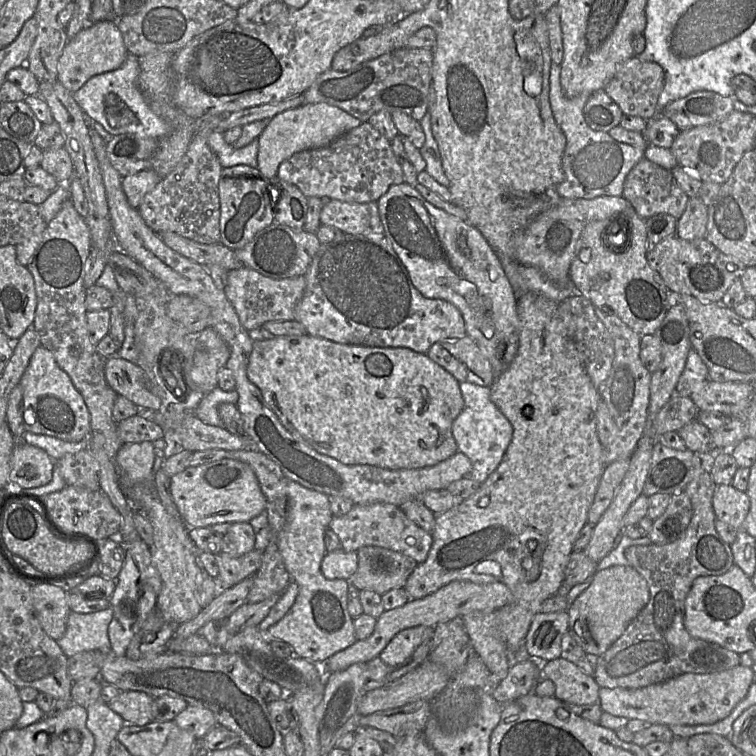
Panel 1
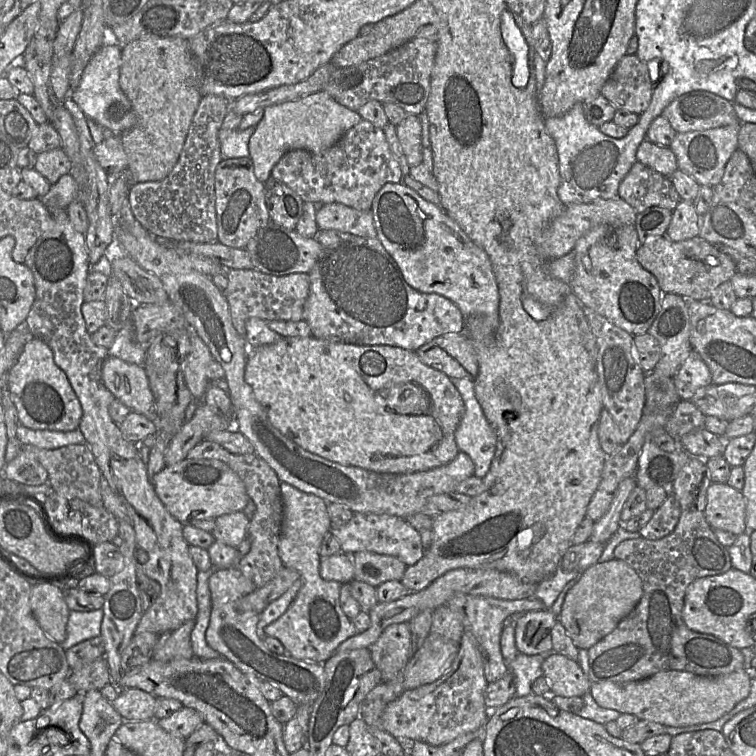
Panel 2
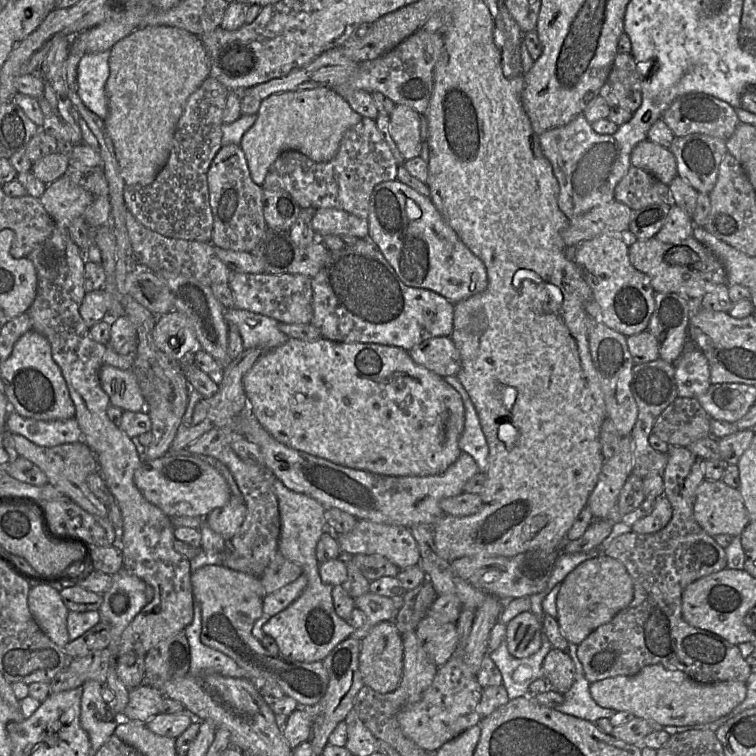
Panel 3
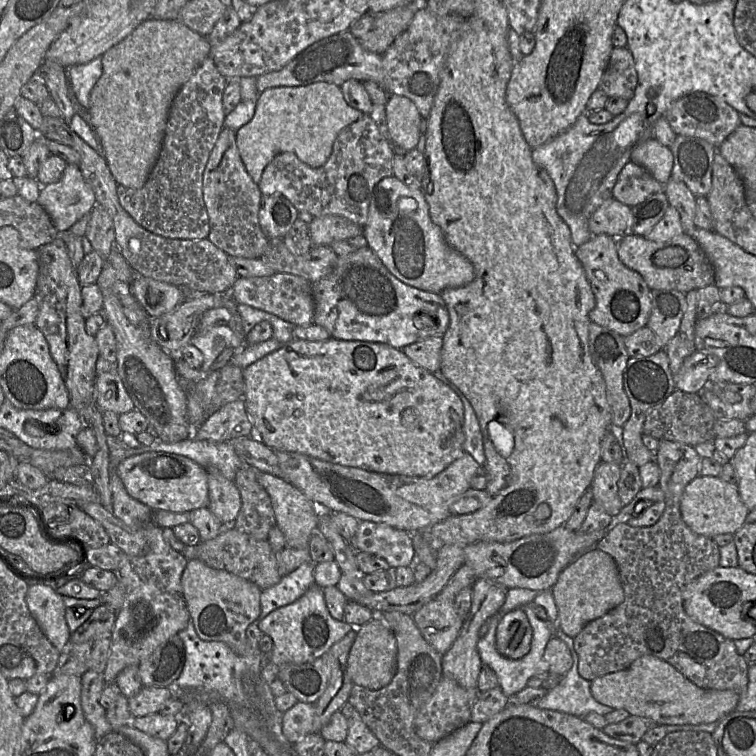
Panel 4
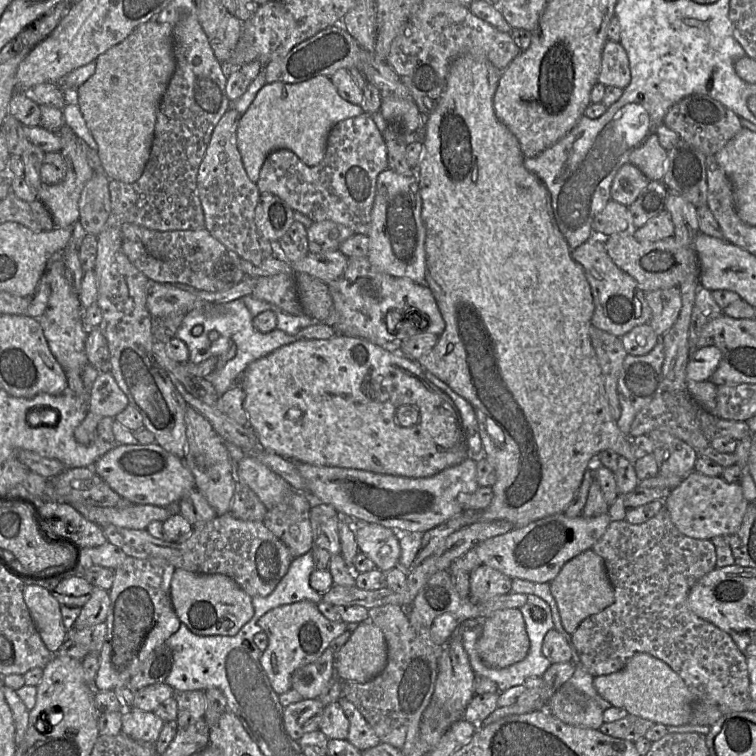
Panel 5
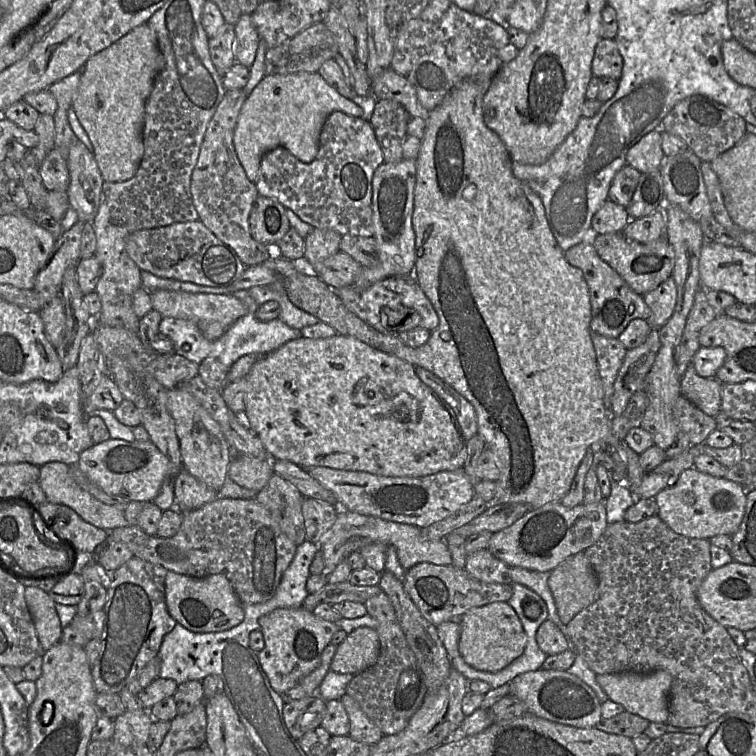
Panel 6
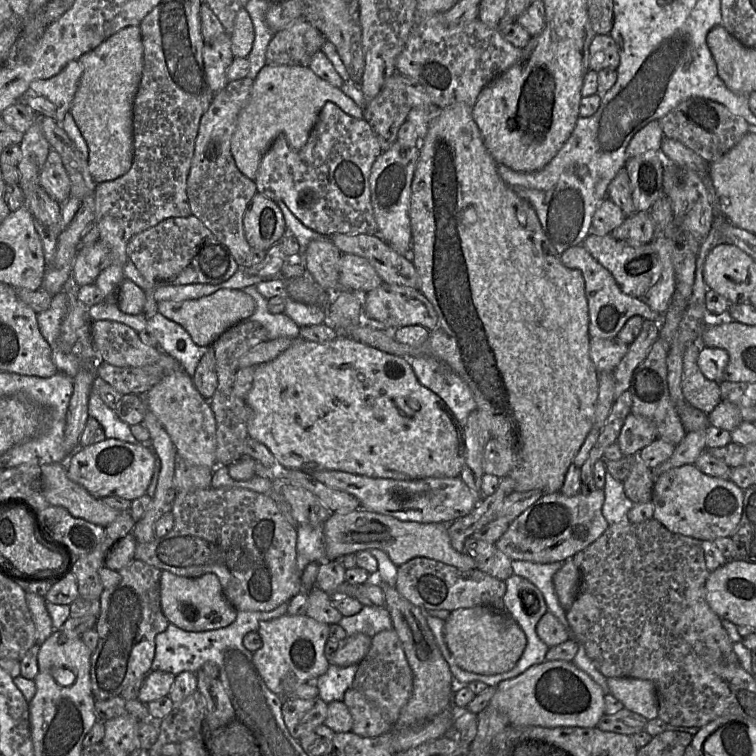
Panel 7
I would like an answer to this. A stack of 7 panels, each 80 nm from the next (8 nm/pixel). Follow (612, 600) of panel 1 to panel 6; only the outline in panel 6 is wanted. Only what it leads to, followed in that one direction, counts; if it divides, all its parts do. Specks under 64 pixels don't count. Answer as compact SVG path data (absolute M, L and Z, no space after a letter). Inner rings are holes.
M579 552L551 571L548 586L562 623L568 625L576 614L595 601L598 581L589 560Z

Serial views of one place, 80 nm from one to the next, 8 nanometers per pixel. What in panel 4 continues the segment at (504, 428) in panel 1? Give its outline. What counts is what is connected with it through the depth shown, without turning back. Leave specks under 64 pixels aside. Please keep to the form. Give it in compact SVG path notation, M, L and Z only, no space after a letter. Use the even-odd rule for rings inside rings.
M434 372L432 374L445 385L449 386L461 399L464 408L464 452L471 455L479 465L484 466L486 459L484 453L483 437L473 407L464 394L444 375L442 375L440 372Z

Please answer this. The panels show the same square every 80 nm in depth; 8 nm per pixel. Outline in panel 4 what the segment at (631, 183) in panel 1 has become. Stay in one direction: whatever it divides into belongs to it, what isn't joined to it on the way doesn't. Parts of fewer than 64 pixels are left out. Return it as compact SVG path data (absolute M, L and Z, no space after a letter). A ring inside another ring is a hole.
M629 161L617 178L612 198L632 208L650 195L664 190L665 185L654 179L647 170Z

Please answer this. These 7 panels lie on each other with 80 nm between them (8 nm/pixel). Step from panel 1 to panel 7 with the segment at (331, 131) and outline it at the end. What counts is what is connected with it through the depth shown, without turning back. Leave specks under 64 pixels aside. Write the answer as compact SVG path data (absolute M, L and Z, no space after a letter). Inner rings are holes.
M266 63L254 80L249 102L239 114L237 126L231 139L231 154L239 171L250 180L255 181L262 157L279 137L285 137L293 150L298 151L302 149L317 122L321 109L327 102L334 103L343 112L356 119L364 118L364 108L358 106L340 88L321 79L308 67L271 65Z

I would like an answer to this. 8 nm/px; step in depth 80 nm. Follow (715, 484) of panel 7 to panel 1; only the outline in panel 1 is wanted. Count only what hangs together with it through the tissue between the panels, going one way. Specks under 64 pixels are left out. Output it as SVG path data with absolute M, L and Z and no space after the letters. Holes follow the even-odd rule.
M731 484L717 485L712 497L712 507L717 520L735 530L741 530L749 512L750 500L746 492L737 490Z

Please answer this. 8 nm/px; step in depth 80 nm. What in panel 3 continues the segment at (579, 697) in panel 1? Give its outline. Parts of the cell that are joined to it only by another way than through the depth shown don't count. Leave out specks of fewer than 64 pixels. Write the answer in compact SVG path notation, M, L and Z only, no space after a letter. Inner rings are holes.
M551 648L543 660L544 677L550 689L564 694L575 678L575 665L566 651Z

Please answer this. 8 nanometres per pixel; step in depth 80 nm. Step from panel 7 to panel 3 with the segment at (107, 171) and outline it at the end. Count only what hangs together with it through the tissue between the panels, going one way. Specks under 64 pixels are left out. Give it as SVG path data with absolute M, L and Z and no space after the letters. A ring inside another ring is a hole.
M164 25L139 27L109 51L108 114L103 121L124 182L146 186L166 165L186 102L210 75L210 58L199 36Z

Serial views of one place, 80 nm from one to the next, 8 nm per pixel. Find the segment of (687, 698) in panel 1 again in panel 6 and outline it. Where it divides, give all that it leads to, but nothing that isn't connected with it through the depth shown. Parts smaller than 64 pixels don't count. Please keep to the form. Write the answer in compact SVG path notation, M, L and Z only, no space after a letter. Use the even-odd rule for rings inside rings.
M657 670L650 674L622 672L615 674L598 674L596 680L609 699L621 704L627 712L637 714L648 721L665 723L669 717L668 696L672 676L665 670Z

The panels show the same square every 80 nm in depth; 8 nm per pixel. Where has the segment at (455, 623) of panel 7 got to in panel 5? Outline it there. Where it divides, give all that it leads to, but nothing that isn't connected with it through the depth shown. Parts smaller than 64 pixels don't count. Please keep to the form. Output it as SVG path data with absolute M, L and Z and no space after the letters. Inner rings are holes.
M518 608L493 612L484 620L476 643L481 661L492 668L506 668L523 660L529 647L525 622Z

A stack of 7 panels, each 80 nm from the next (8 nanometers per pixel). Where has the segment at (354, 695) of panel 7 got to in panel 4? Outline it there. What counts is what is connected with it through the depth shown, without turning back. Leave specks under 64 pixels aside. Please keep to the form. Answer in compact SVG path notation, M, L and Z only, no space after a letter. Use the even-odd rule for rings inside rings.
M346 702L342 706L341 712L348 724L348 733L344 742L357 754L369 752L380 745L379 739L366 725L355 707Z

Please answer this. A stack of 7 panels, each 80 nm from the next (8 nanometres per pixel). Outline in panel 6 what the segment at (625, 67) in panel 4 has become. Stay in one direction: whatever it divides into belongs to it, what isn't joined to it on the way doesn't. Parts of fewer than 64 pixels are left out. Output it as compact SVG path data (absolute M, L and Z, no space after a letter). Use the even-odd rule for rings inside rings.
M601 38L595 48L592 61L593 76L612 78L617 81L623 70L623 57L614 39Z

